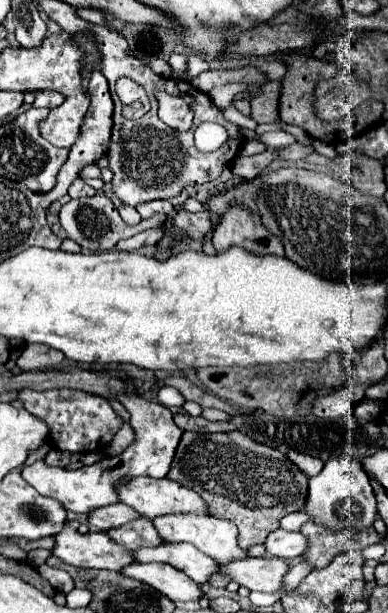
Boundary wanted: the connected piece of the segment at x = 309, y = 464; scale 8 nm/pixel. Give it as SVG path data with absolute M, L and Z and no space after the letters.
M290 451L288 457L290 457L290 461L296 463L308 477L318 475L318 473L322 471L322 467L324 467L324 461L318 461L318 459L314 459L312 455L302 455L302 453L298 453L298 451Z

